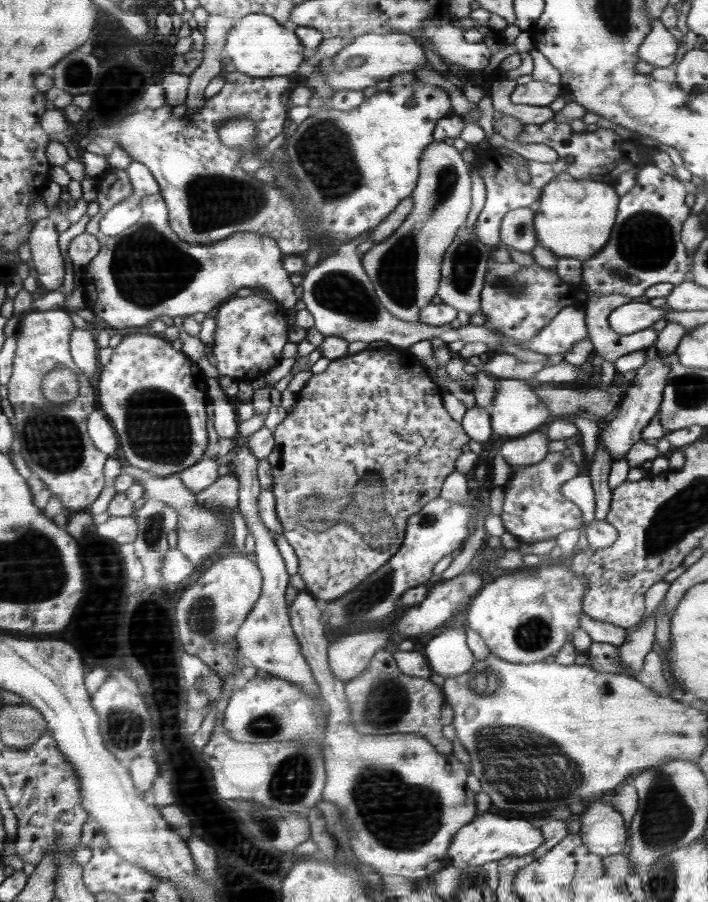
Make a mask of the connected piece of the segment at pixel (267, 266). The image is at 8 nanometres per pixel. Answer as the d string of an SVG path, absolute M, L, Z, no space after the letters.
M110 168L107 169L103 174L102 178L99 179L98 183L98 202L100 204L100 212L94 216L94 218L87 224L87 232L92 235L96 235L102 243L102 250L100 254L86 267L84 272L79 276L79 283L84 287L86 293L89 297L89 306L97 316L102 318L106 323L115 328L130 328L130 326L146 326L146 324L151 325L155 320L158 320L160 316L170 316L172 318L176 318L176 316L192 316L192 314L196 314L196 312L212 312L212 310L216 310L218 306L222 307L223 303L226 303L230 299L234 298L236 295L236 291L242 287L252 287L252 288L265 288L265 290L270 293L274 299L278 301L278 303L283 304L284 308L292 309L292 306L296 304L296 296L294 296L294 286L292 286L292 282L290 282L290 278L288 278L288 271L285 268L282 268L282 253L283 251L279 248L276 240L274 240L271 236L268 235L260 235L252 232L242 232L238 235L232 235L230 239L226 239L220 241L219 243L215 243L214 245L205 245L205 244L192 244L183 239L176 230L172 229L171 226L171 210L168 206L167 200L164 198L162 193L154 194L152 196L147 196L142 200L142 210L144 213L144 219L142 219L139 224L132 226L132 228L126 230L124 233L118 236L106 236L101 232L101 223L104 219L104 215L107 212L110 212L114 206L118 206L120 202L124 202L124 200L128 200L132 194L134 194L134 186L132 186L132 179L129 175L129 172L124 169L119 168Z

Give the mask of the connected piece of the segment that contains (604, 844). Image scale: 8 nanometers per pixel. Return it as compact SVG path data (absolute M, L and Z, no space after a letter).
M602 800L593 801L582 808L578 814L580 820L579 835L583 844L592 853L600 856L625 854L629 848L629 831L623 816Z

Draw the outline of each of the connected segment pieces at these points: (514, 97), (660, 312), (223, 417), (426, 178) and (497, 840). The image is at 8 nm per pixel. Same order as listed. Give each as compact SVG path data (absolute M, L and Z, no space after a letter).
M532 80L522 86L517 85L510 96L512 104L524 104L528 106L549 106L554 100L566 96L566 103L572 103L570 94L566 94L559 84L549 84Z
M628 301L609 315L609 325L618 334L632 334L652 326L664 318L665 307L653 307L650 302Z
M219 377L209 378L210 399L215 404L214 424L221 438L237 438L237 403L233 402L220 386Z
M433 140L422 152L418 170L412 213L394 235L375 244L361 259L382 306L408 322L420 322L421 309L436 301L446 250L470 210L468 166L454 146Z
M484 814L480 816L480 820L471 820L456 834L448 850L448 857L450 864L462 870L467 866L482 866L486 862L499 861L509 856L527 855L546 842L547 838L539 823L522 818L500 818L494 814Z

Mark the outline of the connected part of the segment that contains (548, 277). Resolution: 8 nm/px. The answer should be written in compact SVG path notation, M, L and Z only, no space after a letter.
M517 262L493 263L488 269L483 290L483 313L488 322L502 335L517 340L520 345L542 331L563 308L584 310L586 301L578 300L579 284L565 283L555 271L548 271L537 263L524 266Z

